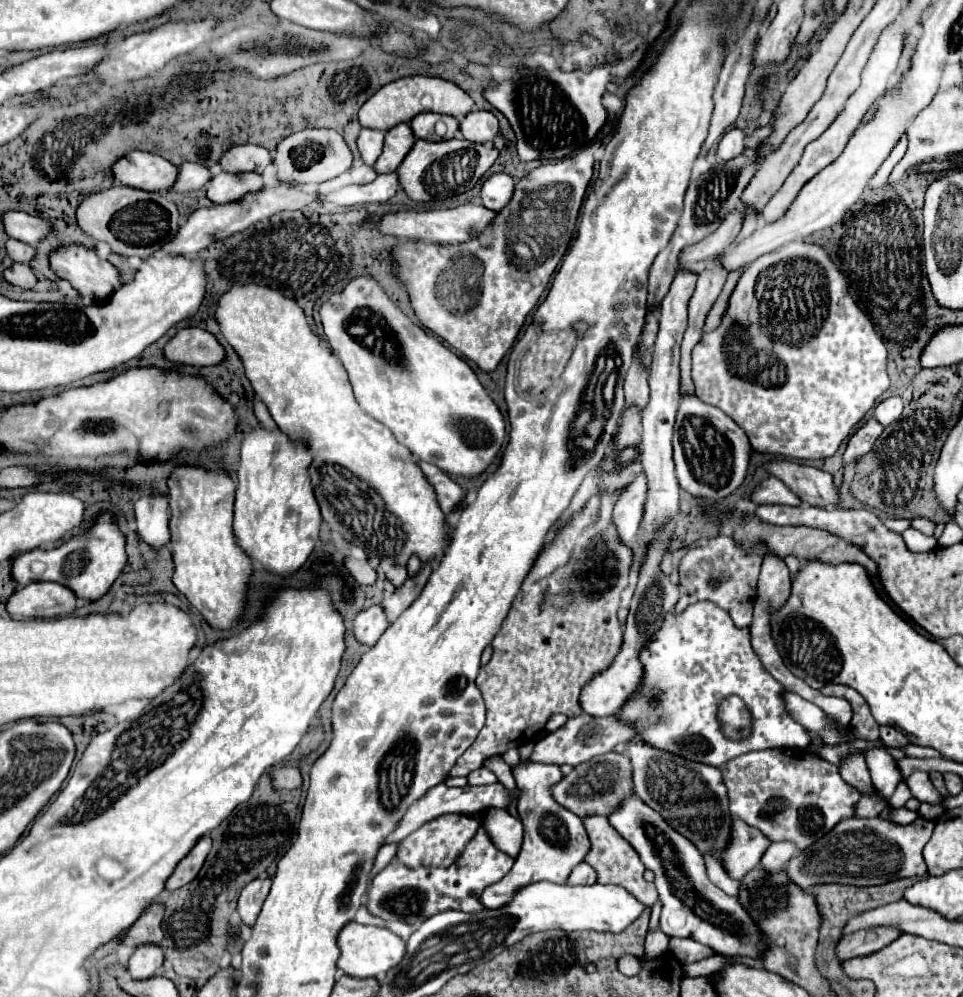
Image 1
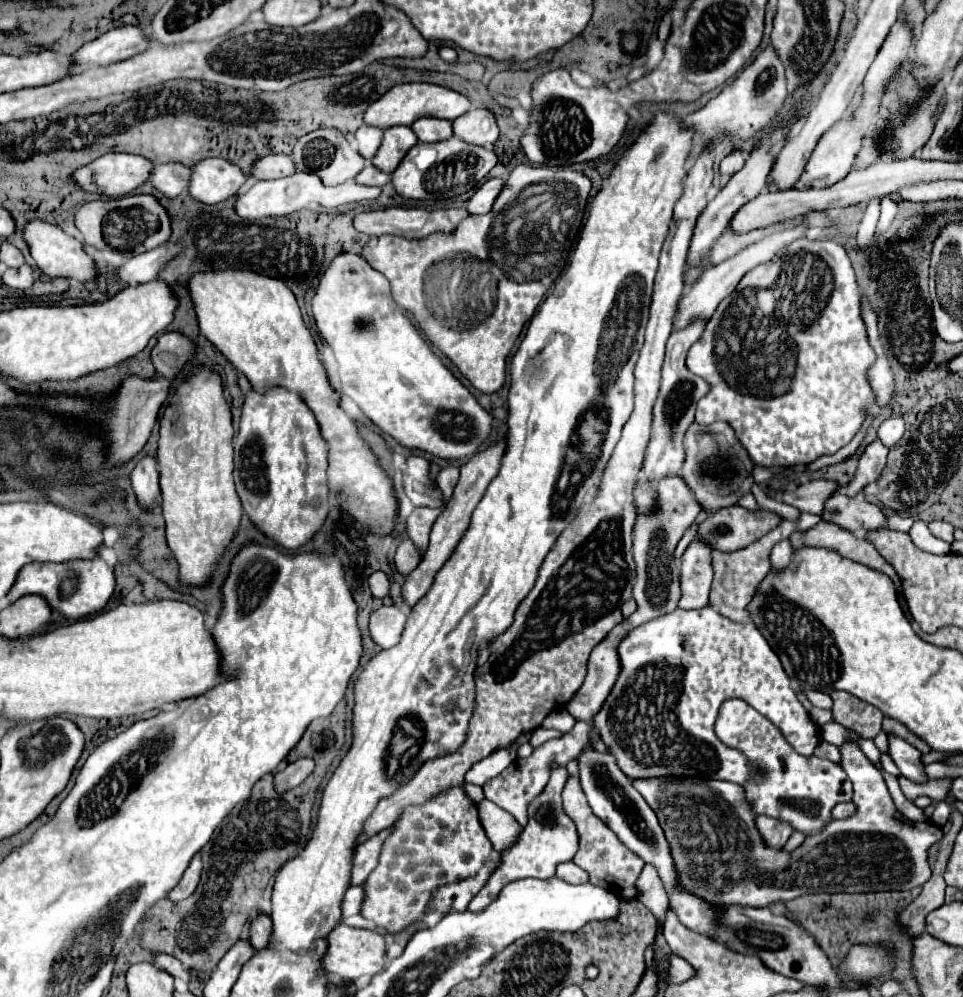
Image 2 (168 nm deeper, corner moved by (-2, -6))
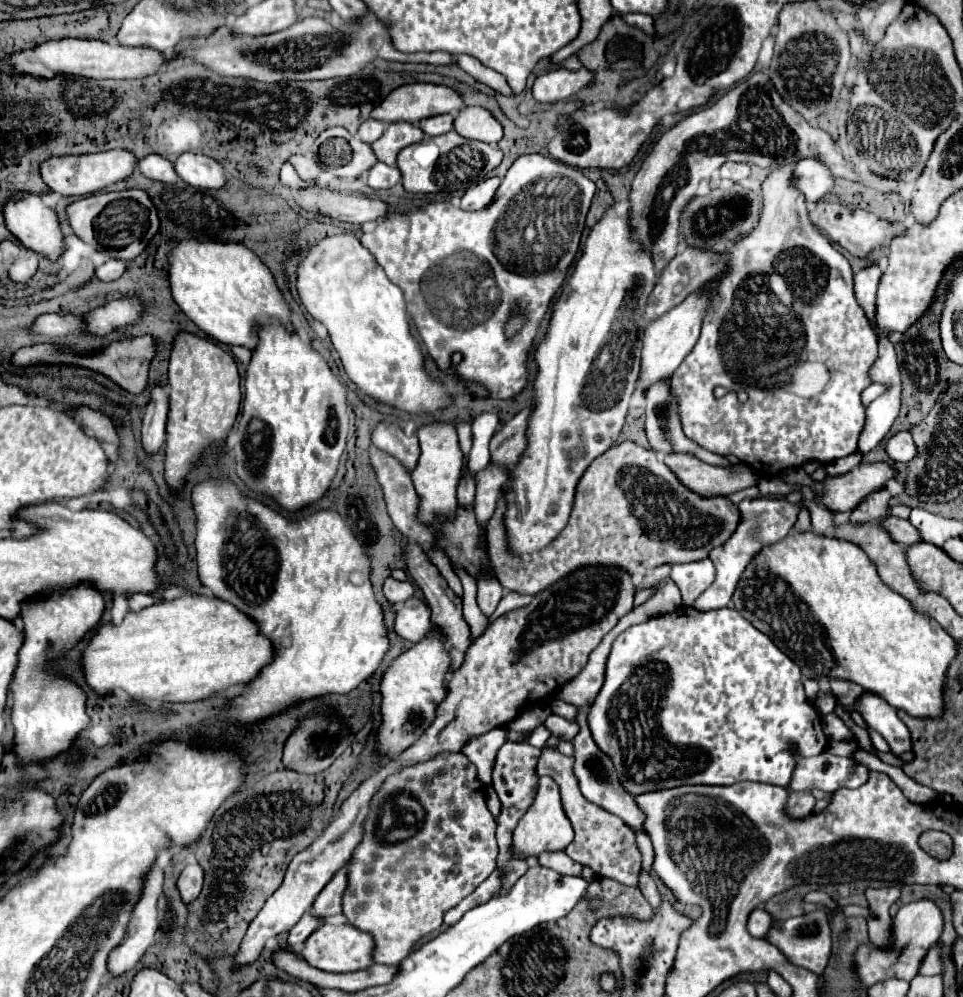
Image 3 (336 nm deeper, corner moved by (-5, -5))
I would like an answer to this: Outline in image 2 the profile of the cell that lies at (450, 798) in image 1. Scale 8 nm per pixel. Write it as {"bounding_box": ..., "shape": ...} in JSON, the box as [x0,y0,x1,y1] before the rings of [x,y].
{"bounding_box":[349,829,391,885],"shape":[[[385,829],[385,831],[377,833],[375,837],[367,839],[365,843],[361,843],[355,849],[353,869],[351,869],[351,883],[349,885],[361,885],[367,879],[367,875],[375,869],[375,865],[379,863],[379,849],[381,849],[383,837],[387,837],[387,833],[391,833],[391,829]]]}

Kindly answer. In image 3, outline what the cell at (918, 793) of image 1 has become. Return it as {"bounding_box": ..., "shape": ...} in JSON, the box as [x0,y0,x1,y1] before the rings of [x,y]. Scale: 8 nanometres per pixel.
{"bounding_box":[856,692,910,756],"shape":[[[866,692],[858,700],[856,708],[866,724],[884,736],[884,740],[890,744],[892,754],[900,756],[904,752],[910,752],[910,732],[906,724],[896,716],[896,708],[870,692]]]}

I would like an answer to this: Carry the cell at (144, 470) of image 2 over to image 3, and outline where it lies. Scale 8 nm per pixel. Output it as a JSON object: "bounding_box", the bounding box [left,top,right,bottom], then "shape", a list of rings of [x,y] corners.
{"bounding_box":[142,386,168,456],"shape":[[[156,386],[152,390],[152,400],[142,420],[142,448],[148,456],[154,456],[164,448],[166,414],[168,414],[168,390],[164,386]]]}

